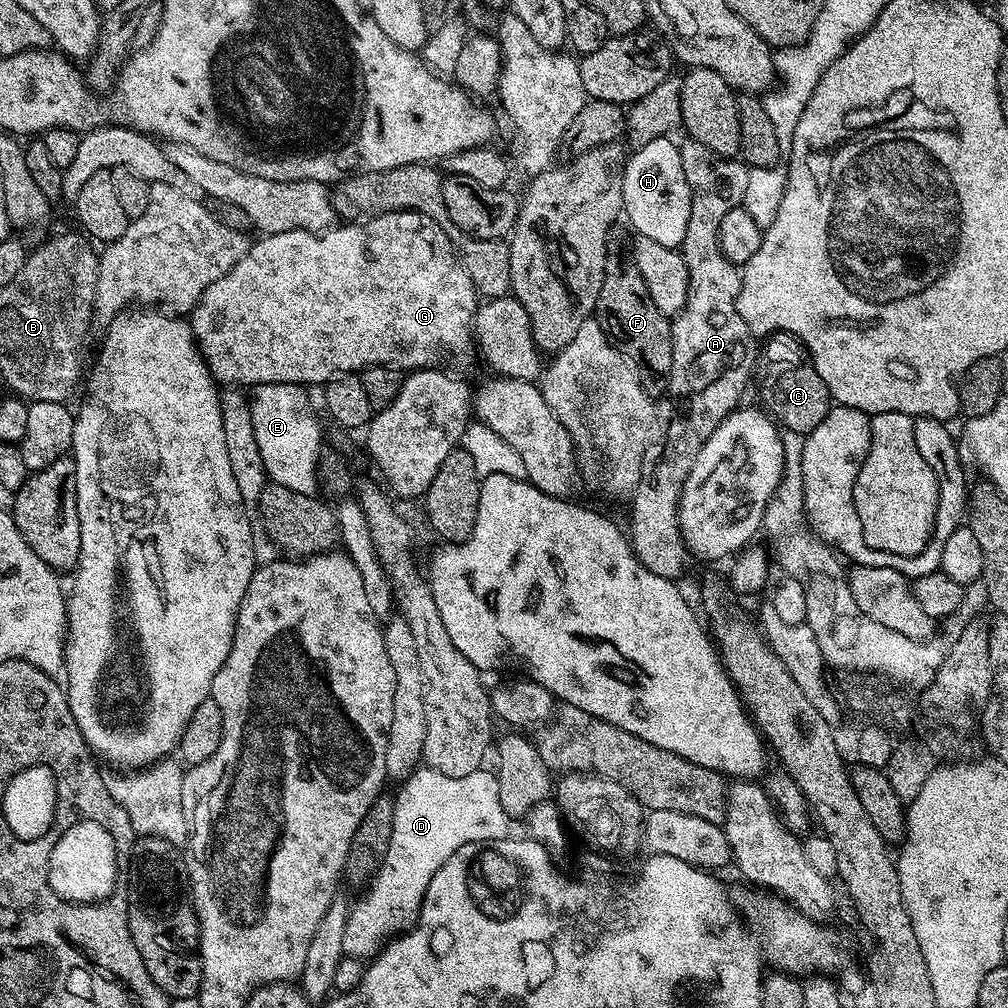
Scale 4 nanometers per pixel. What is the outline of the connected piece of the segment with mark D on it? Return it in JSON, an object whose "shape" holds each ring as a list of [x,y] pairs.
{"shape":[[[420,766],[408,775],[399,788],[400,793],[395,793],[394,796],[394,830],[390,846],[381,859],[380,869],[367,885],[368,893],[357,904],[353,903],[349,907],[346,934],[342,938],[344,955],[363,962],[375,957],[388,937],[404,930],[404,920],[408,920],[408,916],[412,916],[413,913],[420,914],[420,903],[430,886],[430,878],[434,878],[436,871],[446,862],[446,858],[450,858],[450,854],[454,854],[454,850],[480,844],[483,840],[500,840],[510,832],[510,817],[503,812],[495,771],[481,770],[466,774],[462,778],[450,778],[450,774],[442,774],[433,768]]]}

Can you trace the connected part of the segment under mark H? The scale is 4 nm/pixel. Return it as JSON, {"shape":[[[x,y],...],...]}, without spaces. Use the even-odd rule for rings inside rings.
{"shape":[[[667,135],[658,137],[627,157],[623,165],[623,215],[637,228],[635,231],[650,238],[650,242],[679,249],[682,238],[686,238],[686,222],[690,222],[692,191],[690,182],[686,182],[686,170],[682,170],[677,141],[670,139]]]}

